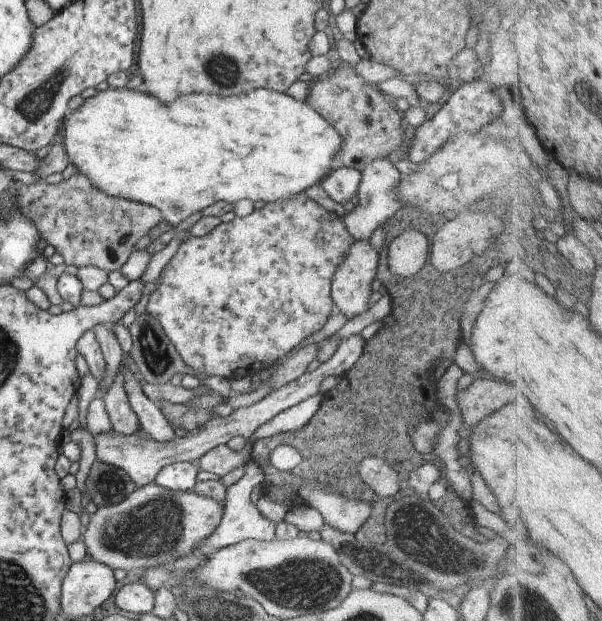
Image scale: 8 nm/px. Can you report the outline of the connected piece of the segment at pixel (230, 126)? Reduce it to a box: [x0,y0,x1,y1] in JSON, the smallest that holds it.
[59,86,344,226]

